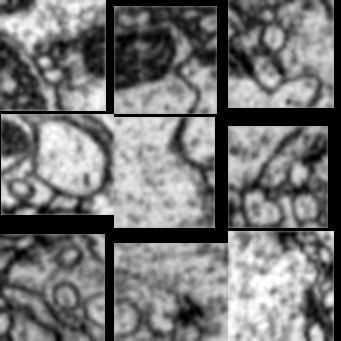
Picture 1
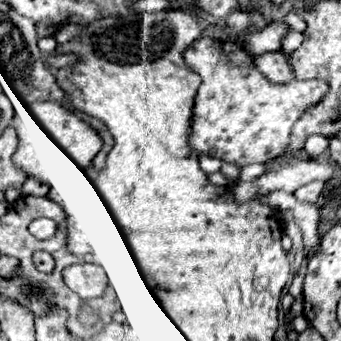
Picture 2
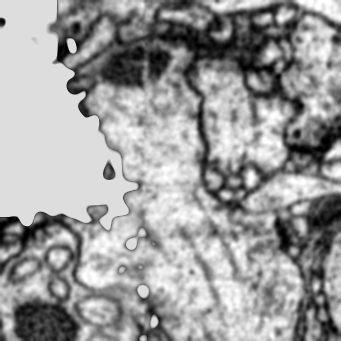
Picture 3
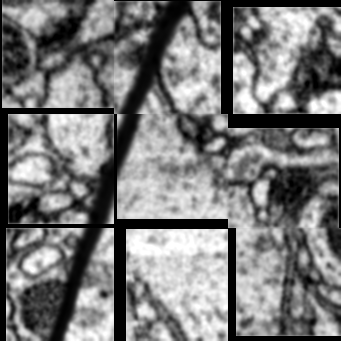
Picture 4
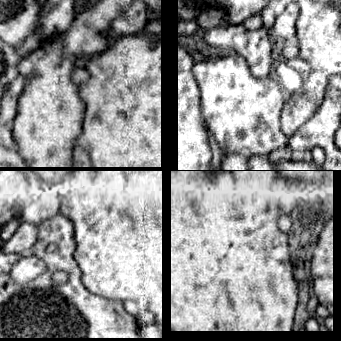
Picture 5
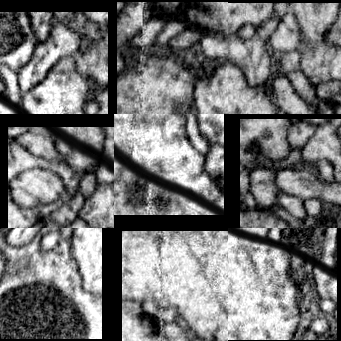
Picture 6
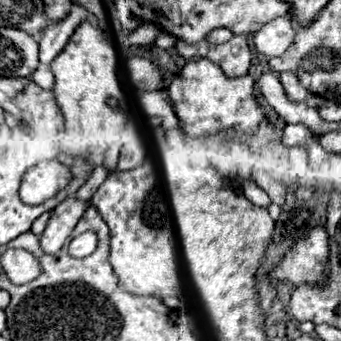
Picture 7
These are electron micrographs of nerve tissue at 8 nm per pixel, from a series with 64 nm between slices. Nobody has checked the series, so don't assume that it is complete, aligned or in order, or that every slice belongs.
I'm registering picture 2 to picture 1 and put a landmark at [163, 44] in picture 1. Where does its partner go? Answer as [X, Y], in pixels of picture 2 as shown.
[169, 28]

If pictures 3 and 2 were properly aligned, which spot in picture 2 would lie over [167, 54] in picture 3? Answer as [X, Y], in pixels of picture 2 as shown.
[167, 35]

